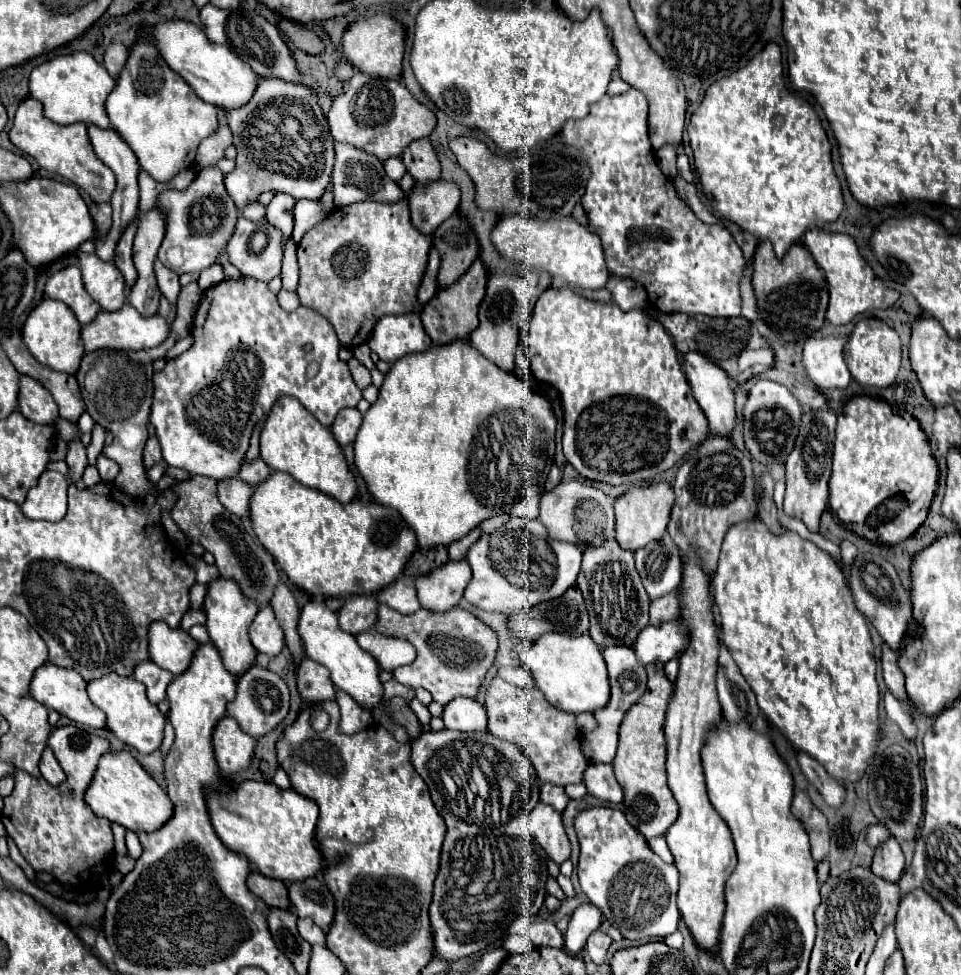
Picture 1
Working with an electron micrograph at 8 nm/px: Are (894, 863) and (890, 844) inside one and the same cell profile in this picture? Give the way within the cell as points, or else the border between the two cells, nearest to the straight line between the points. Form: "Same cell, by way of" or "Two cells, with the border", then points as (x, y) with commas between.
Same cell, by way of (893, 854)

